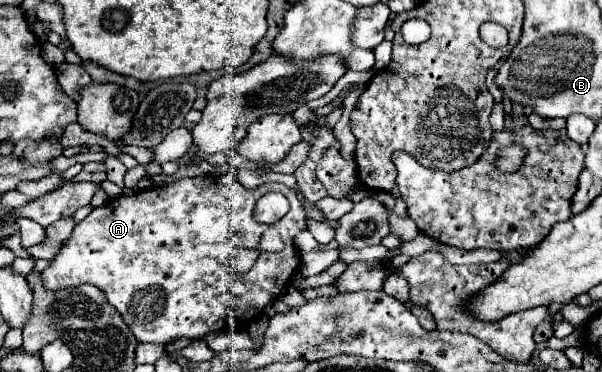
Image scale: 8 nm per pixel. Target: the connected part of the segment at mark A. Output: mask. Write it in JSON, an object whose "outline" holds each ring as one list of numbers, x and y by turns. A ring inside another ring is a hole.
{"outline":[[229,170,227,174,219,174,219,176,207,174,207,176,199,176,199,178,181,178,181,180,175,180,175,182,171,182,171,184,167,184,167,186,153,186,153,188,149,188,149,190,141,190,141,192,137,192,137,194,133,194,133,196,117,196,117,198,111,198,111,200,105,202,103,206,93,208,93,212,91,212,85,220,81,220,81,222,75,226,75,230,71,232,71,236,67,238,67,242,61,246,61,250,57,252,57,256,51,260,51,264,41,272,41,282,43,282,45,288,49,288,51,292,53,292,53,290,61,290,61,288,73,288,73,286,79,286,79,284,93,284,93,286,97,286,101,292,105,292,109,304,121,314,121,318,125,320,125,324,129,326,129,330,135,334,135,338,137,338,139,344,161,344,161,346,165,346,165,344,169,344,169,342,173,342,173,340,179,340,179,338,199,340,199,338,203,338,205,334,219,332,219,330,227,330,227,332,245,330,245,326,247,326,257,314,261,314,263,308,265,308,273,298,277,298,277,296,285,290,285,286,289,286,293,274,299,270,299,264,301,264,299,254,297,254,295,244,293,244,293,238,295,238,295,234,301,232,303,228,305,228,305,212,303,212,303,208,301,208,301,202,297,200,295,192,293,192,291,188,283,186,283,184,261,184,261,186,257,186,255,190,247,190,247,188,239,182,239,178,237,178,237,174,235,174,233,170],[269,192,281,192,281,194,285,194,287,200,289,200,289,204,291,204,289,212,287,212,279,222,273,224,273,228,279,232,279,236,281,236,285,248,283,248,281,252,259,252,259,256,257,256,255,264,251,266,251,270,239,272,239,270,235,268,235,254,237,254,237,250,239,250,239,248,247,248,247,250,257,248,257,246,259,246,259,240,261,240,261,236,263,236,263,232,267,230,267,224,257,222,253,212,255,212,257,200,263,198,263,194,269,194]]}

